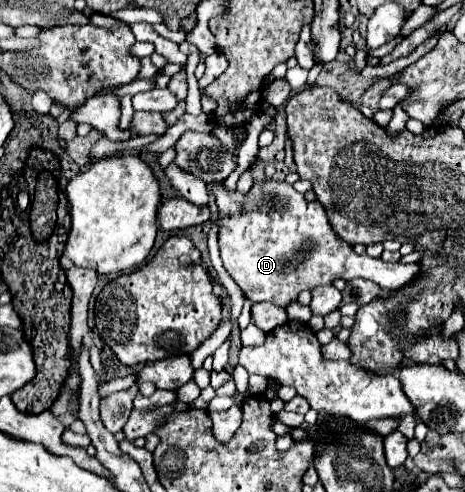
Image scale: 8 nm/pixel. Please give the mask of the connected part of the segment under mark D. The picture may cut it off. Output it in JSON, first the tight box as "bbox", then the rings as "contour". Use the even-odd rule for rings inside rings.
{"bbox":[213,183,419,307],"contour":[[[215,183],[213,193],[219,205],[219,249],[225,269],[253,303],[271,301],[285,307],[305,289],[331,285],[335,279],[371,279],[383,289],[399,289],[415,279],[419,265],[385,263],[369,255],[357,255],[351,245],[333,233],[319,201],[307,201],[289,183],[255,183],[247,195],[229,193]]]}

